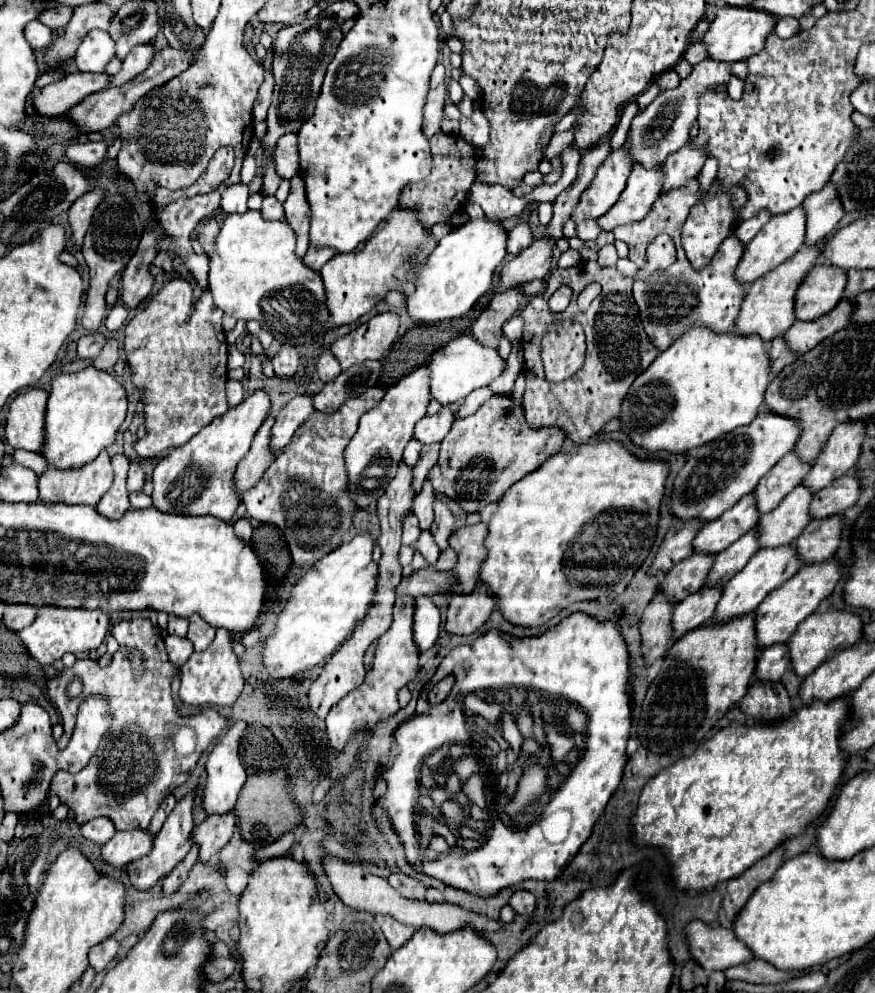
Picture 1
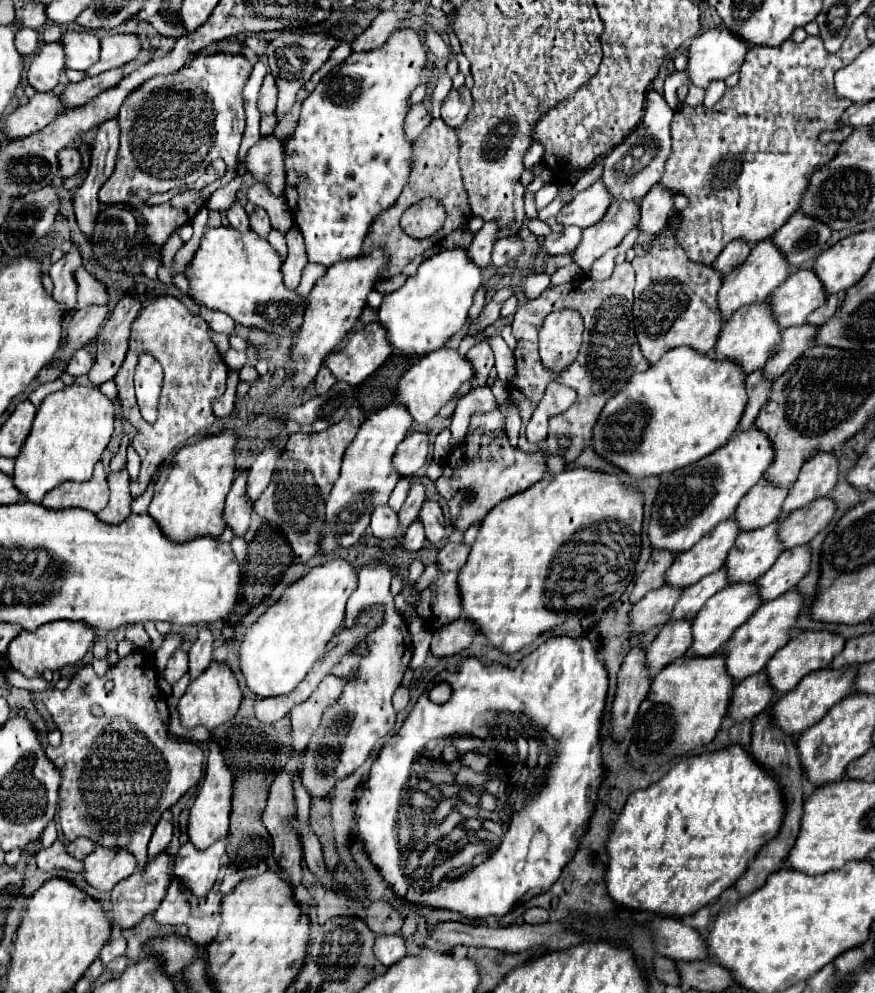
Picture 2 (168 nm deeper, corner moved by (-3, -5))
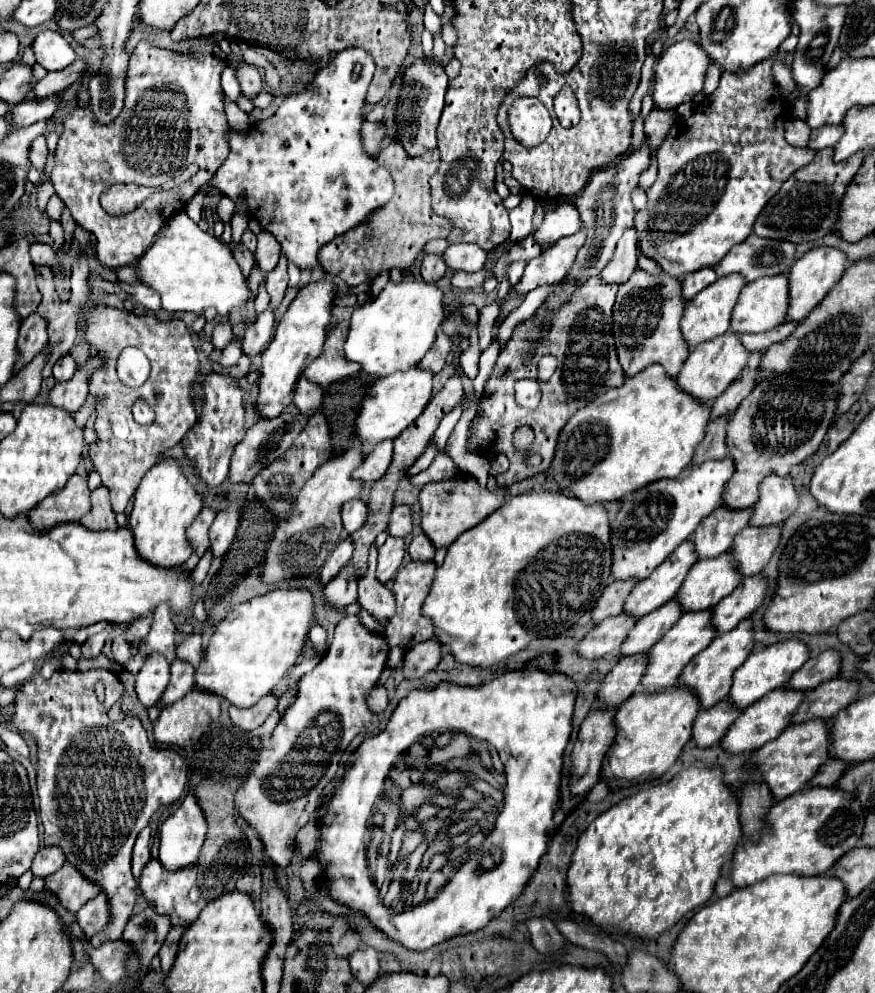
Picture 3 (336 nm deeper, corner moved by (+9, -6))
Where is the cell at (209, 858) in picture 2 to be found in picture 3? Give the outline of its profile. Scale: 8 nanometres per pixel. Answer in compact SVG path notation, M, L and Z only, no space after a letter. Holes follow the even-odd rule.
M150 859L138 877L142 897L156 909L158 915L168 915L174 907L174 897L186 897L194 885L196 865L168 873L156 859Z

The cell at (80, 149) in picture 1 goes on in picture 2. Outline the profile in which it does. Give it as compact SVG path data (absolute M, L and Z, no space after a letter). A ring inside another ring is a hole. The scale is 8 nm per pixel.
M64 148L58 154L58 160L60 160L60 166L62 166L64 178L74 176L82 168L82 158L80 158L80 152L76 148Z

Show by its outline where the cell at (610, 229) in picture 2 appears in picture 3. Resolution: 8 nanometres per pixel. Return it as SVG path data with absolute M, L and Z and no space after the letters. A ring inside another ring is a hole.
M578 231L576 235L556 241L554 247L550 247L548 251L544 251L542 255L538 255L528 263L522 279L512 287L514 293L526 295L540 285L554 285L562 281L566 271L572 267L576 253L584 245L584 241L586 241L584 231Z

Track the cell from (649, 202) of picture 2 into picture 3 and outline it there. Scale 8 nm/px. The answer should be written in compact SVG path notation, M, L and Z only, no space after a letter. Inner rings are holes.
M634 227L626 229L626 233L620 237L614 257L608 261L608 265L602 269L600 279L602 283L624 283L630 279L632 271L638 267L638 245L636 245L636 231Z

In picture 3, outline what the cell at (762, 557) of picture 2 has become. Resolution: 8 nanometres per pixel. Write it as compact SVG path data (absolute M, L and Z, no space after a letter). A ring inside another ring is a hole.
M722 553L714 559L700 559L690 575L684 579L680 591L676 593L676 601L682 613L712 609L720 599L724 599L732 589L740 583L740 575L736 575L736 563L732 563L730 553Z

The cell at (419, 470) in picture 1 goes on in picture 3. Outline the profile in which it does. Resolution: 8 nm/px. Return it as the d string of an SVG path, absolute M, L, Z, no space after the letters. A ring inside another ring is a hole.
M344 567L342 575L332 579L324 589L324 605L328 609L342 609L346 605L356 603L358 589L356 589L356 577L352 567Z

